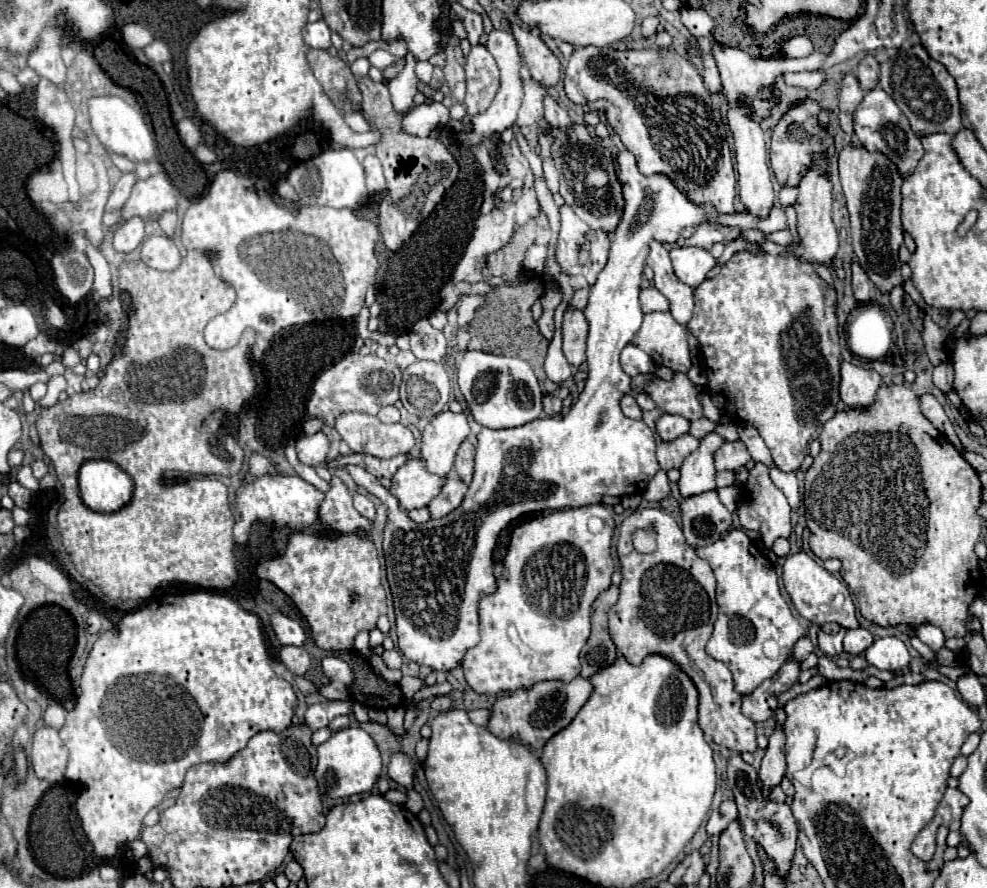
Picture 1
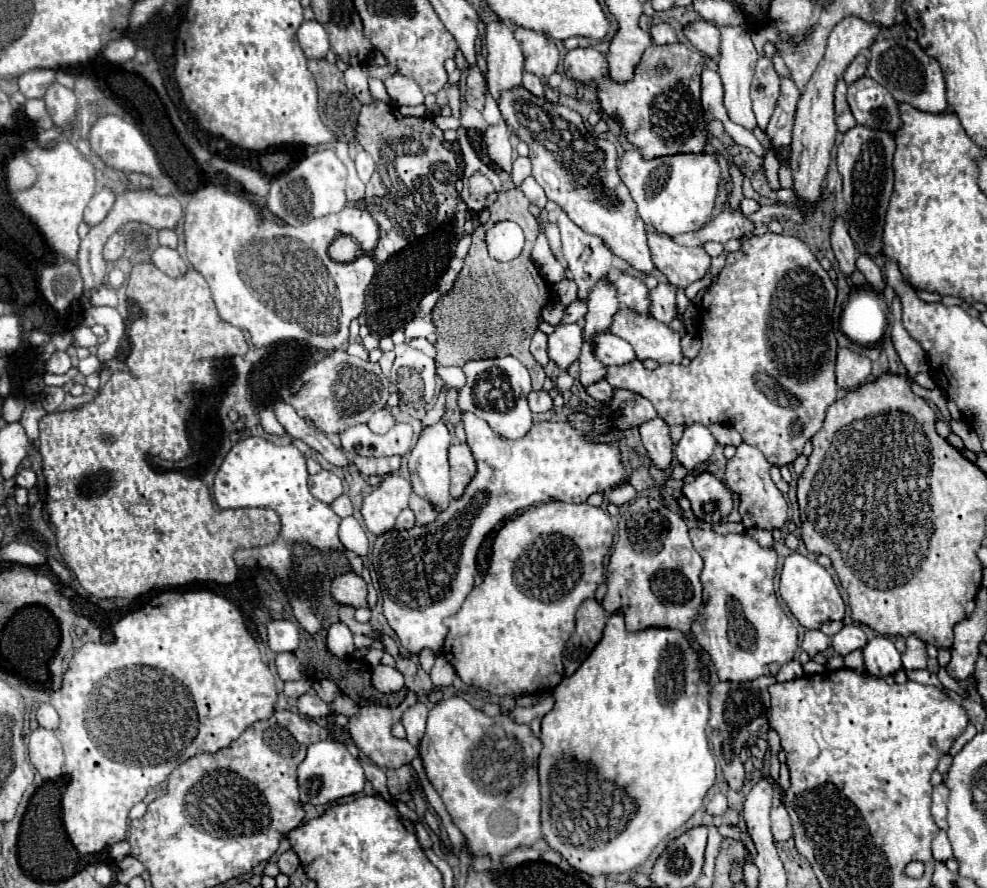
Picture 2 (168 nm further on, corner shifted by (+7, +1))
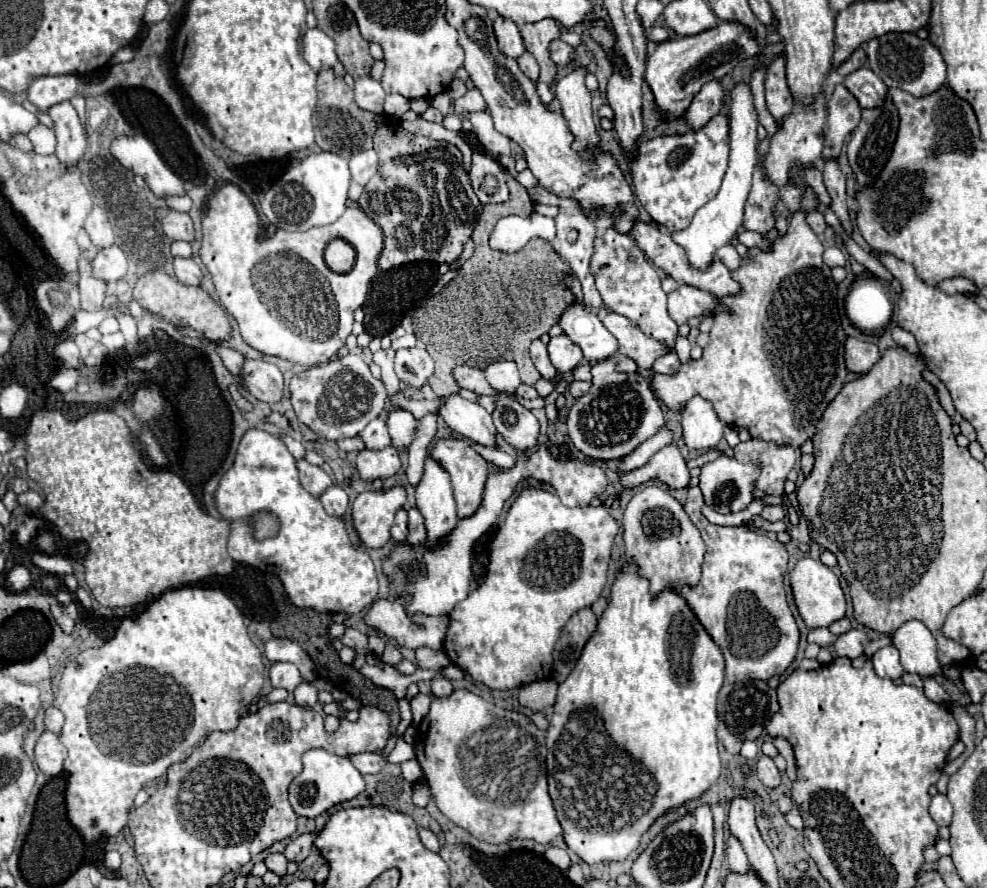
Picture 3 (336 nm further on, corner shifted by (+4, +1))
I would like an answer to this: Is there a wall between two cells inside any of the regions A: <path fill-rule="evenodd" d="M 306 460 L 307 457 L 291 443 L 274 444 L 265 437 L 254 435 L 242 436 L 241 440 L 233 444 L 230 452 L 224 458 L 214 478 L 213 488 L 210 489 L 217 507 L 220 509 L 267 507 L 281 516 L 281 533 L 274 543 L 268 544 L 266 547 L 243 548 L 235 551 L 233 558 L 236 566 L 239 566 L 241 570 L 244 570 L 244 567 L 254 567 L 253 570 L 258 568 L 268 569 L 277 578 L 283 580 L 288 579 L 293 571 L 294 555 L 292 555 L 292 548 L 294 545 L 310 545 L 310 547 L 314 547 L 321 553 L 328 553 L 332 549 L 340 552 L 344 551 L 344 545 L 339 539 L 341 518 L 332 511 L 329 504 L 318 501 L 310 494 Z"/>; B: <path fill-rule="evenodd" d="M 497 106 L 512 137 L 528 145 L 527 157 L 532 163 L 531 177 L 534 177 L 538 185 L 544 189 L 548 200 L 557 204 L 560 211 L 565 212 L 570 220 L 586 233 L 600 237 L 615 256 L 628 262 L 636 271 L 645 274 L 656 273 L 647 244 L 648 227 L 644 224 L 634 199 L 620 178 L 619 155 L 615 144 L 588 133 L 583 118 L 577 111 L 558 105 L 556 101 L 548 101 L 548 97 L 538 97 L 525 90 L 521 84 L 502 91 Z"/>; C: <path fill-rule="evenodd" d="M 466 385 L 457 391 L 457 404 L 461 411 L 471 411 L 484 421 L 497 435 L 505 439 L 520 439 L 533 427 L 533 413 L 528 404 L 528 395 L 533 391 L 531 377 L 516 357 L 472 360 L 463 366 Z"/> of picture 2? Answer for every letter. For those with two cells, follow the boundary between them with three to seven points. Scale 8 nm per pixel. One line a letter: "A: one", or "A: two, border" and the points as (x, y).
A: one
B: one
C: one

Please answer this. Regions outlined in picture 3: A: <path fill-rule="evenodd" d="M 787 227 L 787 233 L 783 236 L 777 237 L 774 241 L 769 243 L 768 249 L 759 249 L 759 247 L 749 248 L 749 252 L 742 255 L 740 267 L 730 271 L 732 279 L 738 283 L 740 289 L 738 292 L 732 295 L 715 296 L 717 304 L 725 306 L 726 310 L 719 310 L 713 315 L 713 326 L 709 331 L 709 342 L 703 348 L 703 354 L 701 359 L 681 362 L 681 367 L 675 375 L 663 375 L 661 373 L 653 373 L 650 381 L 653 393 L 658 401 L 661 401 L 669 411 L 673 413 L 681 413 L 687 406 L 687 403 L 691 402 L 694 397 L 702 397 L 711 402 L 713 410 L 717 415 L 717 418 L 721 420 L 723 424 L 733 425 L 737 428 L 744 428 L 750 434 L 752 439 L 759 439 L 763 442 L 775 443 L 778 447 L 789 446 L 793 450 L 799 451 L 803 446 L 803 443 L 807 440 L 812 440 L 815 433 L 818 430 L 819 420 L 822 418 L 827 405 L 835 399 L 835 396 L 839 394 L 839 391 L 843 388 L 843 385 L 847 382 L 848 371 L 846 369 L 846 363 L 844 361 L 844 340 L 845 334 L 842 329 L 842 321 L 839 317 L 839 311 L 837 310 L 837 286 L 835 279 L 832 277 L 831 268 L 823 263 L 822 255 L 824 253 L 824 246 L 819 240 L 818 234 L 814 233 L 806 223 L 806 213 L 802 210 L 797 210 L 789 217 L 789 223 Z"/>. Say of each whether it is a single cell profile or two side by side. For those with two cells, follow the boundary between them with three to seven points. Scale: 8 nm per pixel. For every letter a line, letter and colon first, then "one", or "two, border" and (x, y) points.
A: one

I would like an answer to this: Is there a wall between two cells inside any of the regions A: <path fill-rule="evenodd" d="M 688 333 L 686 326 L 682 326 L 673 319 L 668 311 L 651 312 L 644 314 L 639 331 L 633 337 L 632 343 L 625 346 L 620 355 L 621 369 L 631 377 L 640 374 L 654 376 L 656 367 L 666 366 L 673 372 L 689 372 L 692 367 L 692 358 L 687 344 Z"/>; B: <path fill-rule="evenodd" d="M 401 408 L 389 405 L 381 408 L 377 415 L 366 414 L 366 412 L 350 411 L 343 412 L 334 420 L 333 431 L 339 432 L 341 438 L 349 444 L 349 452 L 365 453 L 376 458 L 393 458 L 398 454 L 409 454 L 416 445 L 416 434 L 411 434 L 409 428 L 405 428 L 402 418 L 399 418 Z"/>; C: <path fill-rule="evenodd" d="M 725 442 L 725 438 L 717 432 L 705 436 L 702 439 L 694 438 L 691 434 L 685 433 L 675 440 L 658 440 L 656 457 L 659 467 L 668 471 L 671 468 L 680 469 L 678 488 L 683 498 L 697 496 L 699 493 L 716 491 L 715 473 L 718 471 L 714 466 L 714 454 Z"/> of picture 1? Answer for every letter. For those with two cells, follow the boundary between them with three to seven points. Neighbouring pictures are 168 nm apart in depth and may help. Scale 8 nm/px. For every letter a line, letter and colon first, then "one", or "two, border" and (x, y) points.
A: two, border (631, 343), (640, 347), (656, 366)
B: two, border (375, 415), (386, 423), (401, 421)
C: two, border (700, 439), (699, 445), (682, 462), (680, 469)

